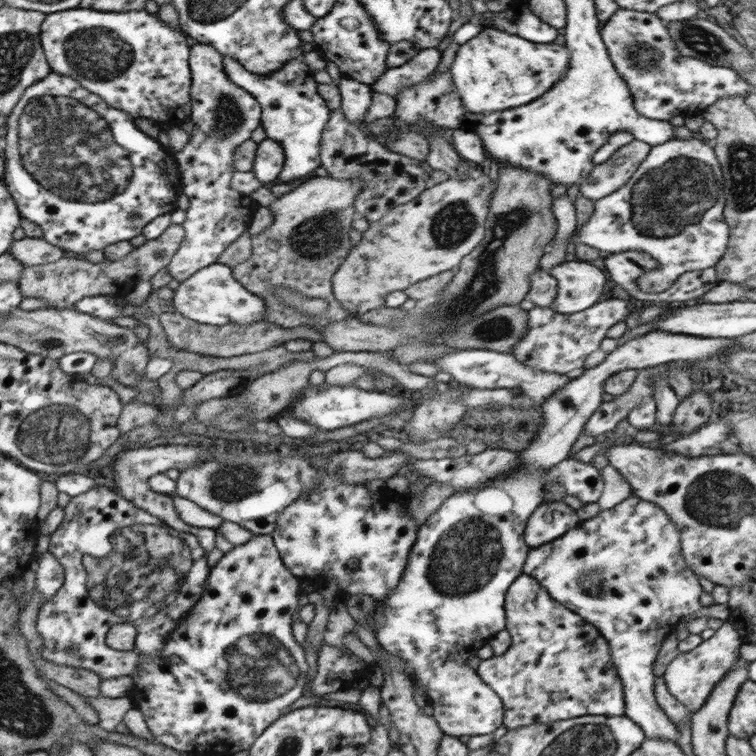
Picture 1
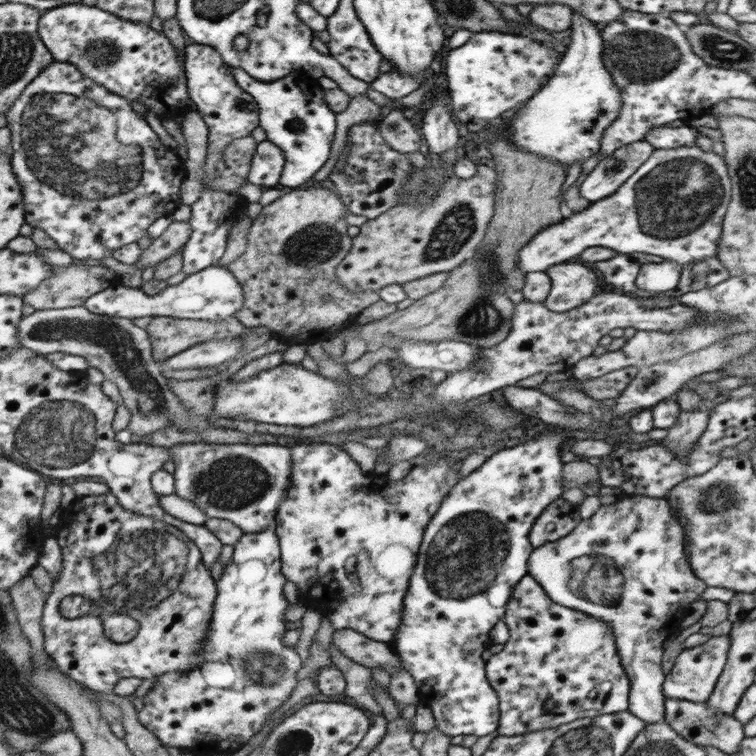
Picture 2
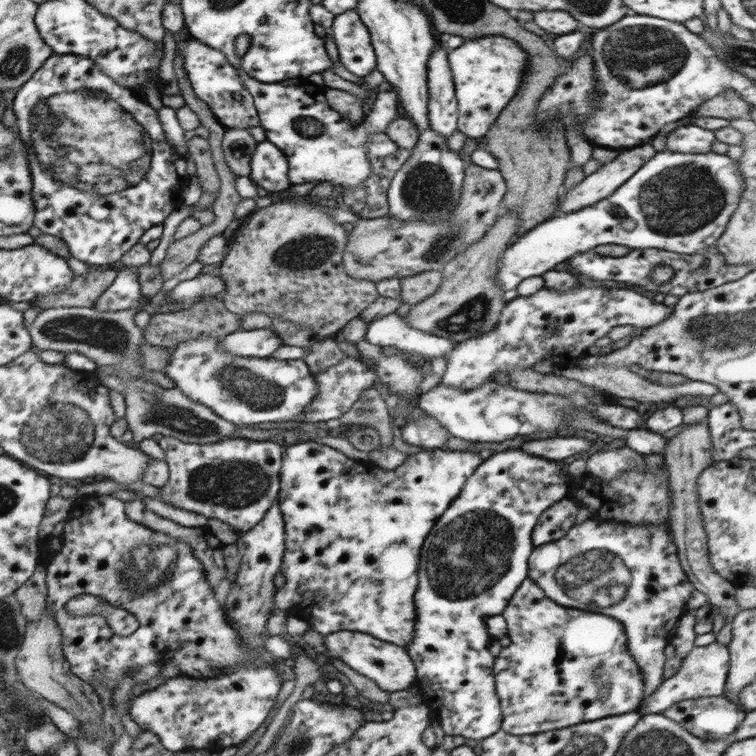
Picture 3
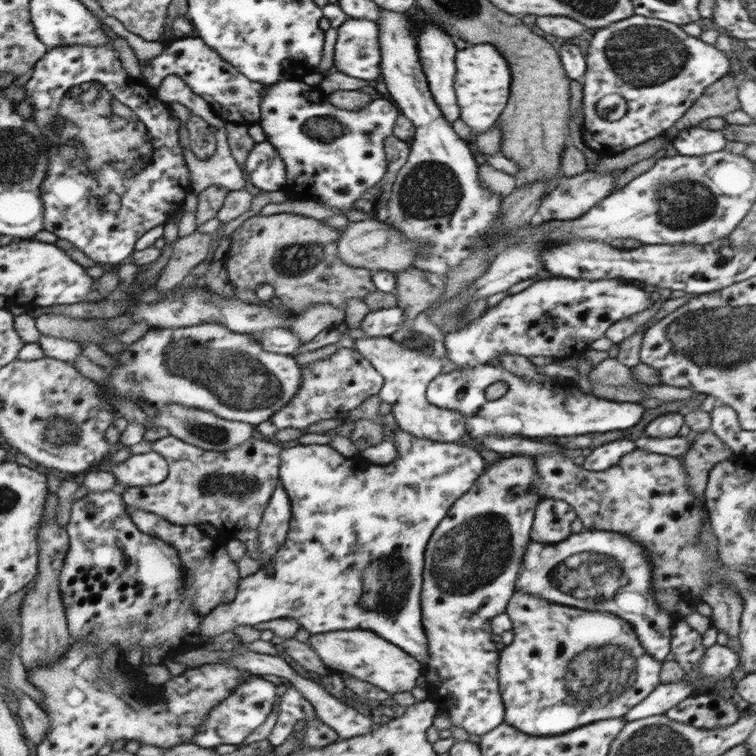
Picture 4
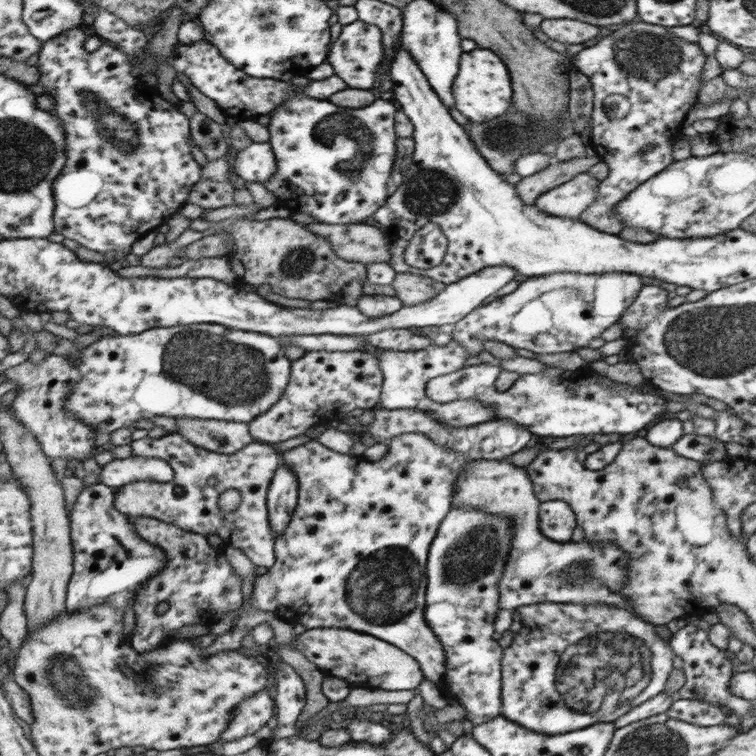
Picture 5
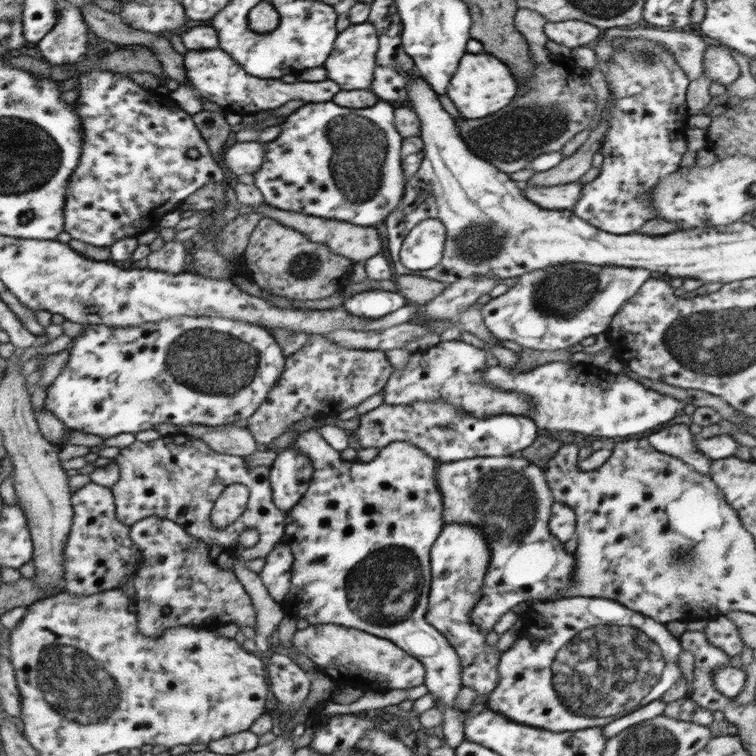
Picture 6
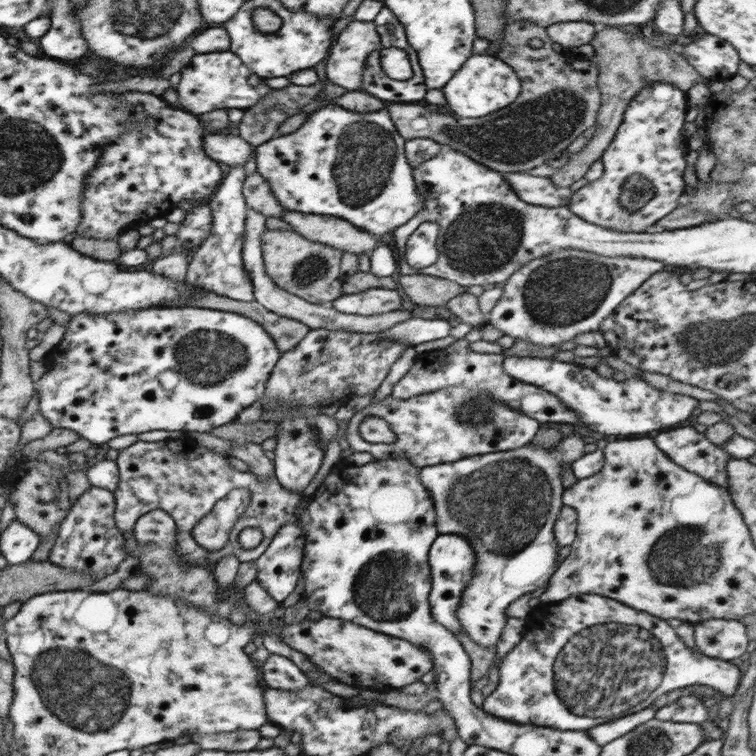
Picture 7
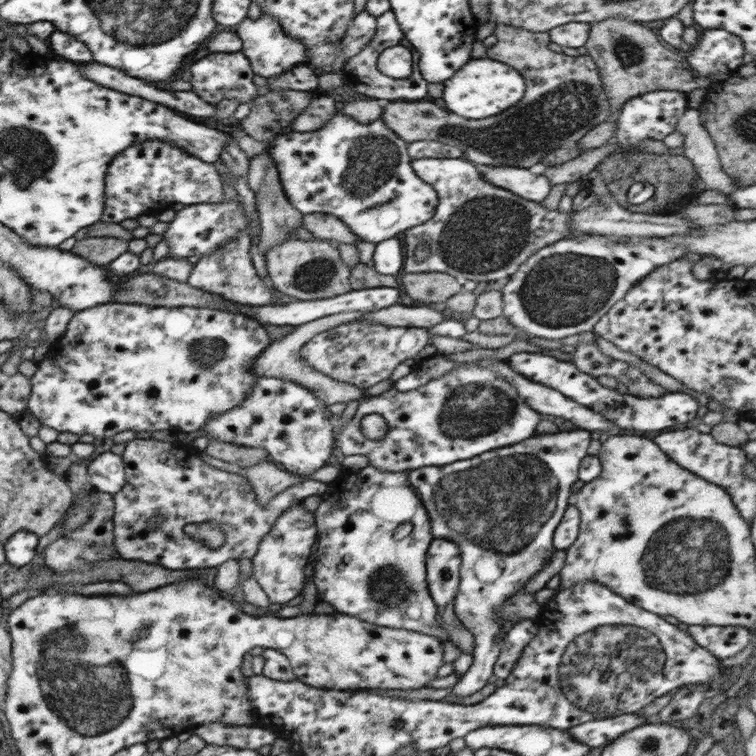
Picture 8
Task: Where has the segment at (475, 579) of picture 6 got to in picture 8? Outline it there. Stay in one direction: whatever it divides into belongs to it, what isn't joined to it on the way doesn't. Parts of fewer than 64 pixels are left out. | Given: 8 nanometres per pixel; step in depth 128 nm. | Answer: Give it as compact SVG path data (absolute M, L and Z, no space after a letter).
M434 539L428 547L426 562L427 586L434 603L444 607L455 601L462 564L458 544L448 539Z

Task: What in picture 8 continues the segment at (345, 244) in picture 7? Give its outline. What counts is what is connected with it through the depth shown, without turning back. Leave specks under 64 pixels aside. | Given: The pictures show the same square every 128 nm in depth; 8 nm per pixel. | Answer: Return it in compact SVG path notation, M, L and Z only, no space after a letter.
M310 213L302 218L303 228L310 231L314 237L321 241L333 242L334 244L346 243L357 244L360 238L356 237L342 220L328 213Z

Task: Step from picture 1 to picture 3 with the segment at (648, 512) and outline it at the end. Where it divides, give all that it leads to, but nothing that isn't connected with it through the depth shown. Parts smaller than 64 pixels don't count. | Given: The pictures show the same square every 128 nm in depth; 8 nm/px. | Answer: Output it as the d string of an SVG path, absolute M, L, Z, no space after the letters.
M589 518L568 531L561 542L536 546L529 558L528 577L555 604L586 610L616 618L624 625L628 651L644 675L644 699L664 681L664 650L684 606L695 590L681 568L678 548L674 544L670 526L636 526L628 522L612 522Z

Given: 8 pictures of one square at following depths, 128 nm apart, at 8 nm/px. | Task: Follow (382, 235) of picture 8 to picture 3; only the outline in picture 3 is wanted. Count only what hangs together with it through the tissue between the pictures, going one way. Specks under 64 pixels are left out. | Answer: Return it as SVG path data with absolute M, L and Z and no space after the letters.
M238 68L238 75L244 81L244 87L253 97L253 102L259 115L259 124L266 132L266 139L278 147L286 156L289 165L288 177L291 185L306 184L306 182L331 182L336 192L344 192L348 188L357 188L367 182L372 168L368 161L368 142L372 134L385 133L388 126L399 118L396 88L384 81L377 91L376 102L372 104L370 112L363 116L358 124L351 124L342 114L333 110L325 100L324 86L312 84L308 77L298 76L274 84L264 84L248 76L242 68Z

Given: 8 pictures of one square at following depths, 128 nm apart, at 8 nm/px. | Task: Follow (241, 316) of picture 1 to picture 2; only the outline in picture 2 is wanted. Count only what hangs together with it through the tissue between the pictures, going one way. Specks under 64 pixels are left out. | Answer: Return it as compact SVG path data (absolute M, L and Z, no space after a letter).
M212 265L200 272L189 274L182 282L168 285L154 296L148 296L141 287L124 285L111 287L85 300L85 307L93 314L118 316L122 318L142 318L142 316L172 316L190 320L219 321L236 314L244 305L244 294L240 283L226 267Z

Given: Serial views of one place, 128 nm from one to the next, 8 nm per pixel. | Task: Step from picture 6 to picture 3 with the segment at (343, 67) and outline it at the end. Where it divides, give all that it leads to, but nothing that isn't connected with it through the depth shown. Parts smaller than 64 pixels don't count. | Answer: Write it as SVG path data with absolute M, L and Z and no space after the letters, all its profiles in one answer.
M354 10L336 15L330 27L340 62L360 78L377 68L377 58L371 43L370 31Z

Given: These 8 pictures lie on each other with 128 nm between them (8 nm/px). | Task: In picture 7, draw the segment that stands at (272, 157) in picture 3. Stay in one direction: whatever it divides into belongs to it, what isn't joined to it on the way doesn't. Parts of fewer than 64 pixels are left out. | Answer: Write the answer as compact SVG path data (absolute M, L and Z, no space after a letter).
M206 133L203 138L205 154L208 159L221 164L225 169L245 165L248 157L255 151L240 136Z

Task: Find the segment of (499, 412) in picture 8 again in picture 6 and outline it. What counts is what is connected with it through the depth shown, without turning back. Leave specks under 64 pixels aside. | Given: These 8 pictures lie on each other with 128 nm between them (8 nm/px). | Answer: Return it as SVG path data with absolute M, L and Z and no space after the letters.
M444 399L414 401L410 405L382 403L360 415L360 425L355 431L362 449L382 449L394 441L409 442L440 463L464 460L468 456L520 454L538 436L538 426L530 418L504 413L477 417Z

